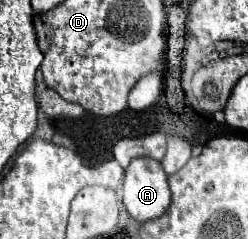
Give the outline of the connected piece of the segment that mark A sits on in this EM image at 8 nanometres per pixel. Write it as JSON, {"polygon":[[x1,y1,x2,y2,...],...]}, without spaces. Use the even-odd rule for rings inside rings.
{"polygon":[[136,158,124,174,124,206,134,220,146,222,164,214,170,204,170,188,160,162]]}

